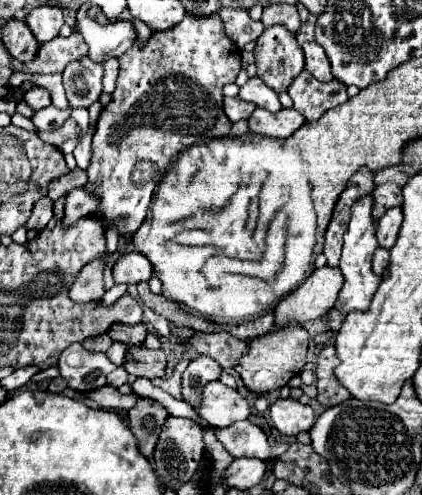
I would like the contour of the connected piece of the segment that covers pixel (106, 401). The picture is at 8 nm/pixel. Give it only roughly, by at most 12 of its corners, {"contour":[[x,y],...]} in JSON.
{"contour":[[103,386],[89,396],[101,408],[129,410],[137,394],[123,396],[117,388]]}

